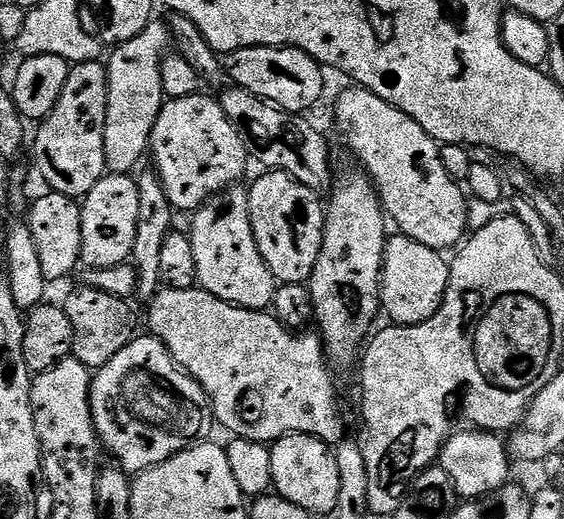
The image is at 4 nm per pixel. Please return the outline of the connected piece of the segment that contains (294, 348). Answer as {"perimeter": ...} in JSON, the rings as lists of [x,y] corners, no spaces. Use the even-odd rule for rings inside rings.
{"perimeter":[[[198,287],[193,289],[160,288],[159,292],[155,294],[155,298],[146,306],[146,309],[147,325],[151,328],[148,329],[150,336],[155,337],[161,343],[165,343],[169,355],[173,355],[173,359],[177,362],[180,369],[202,387],[207,396],[209,409],[213,414],[214,420],[216,417],[231,432],[231,435],[264,443],[274,443],[283,437],[287,437],[290,433],[308,433],[328,443],[338,443],[344,440],[343,413],[339,410],[339,393],[335,390],[335,377],[331,374],[330,369],[332,366],[329,364],[323,339],[318,332],[311,331],[311,333],[307,333],[308,331],[289,329],[286,325],[280,323],[279,318],[275,316],[274,312],[262,309],[242,309],[236,305],[225,303]]]}

